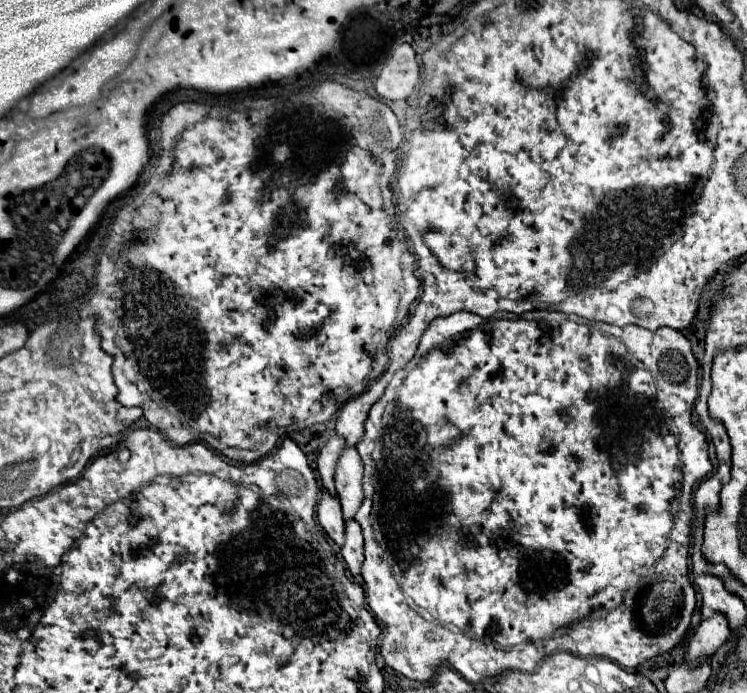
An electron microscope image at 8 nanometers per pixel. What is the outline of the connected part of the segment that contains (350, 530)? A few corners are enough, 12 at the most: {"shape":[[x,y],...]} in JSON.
{"shape":[[357,520],[345,522],[341,556],[353,576],[361,574],[363,534]]}

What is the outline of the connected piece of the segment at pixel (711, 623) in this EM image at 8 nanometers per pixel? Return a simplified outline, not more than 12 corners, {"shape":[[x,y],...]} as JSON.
{"shape":[[723,612],[701,620],[687,660],[713,656],[731,634]]}

